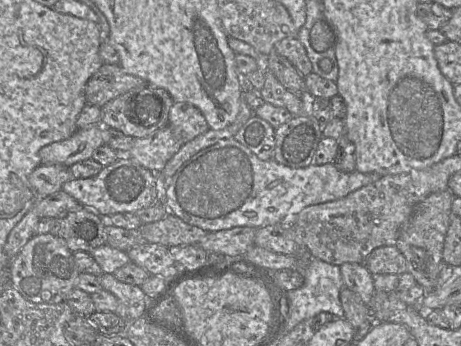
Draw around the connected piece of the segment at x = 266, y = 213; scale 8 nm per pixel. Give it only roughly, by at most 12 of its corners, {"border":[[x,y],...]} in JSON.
{"border":[[232,137],[162,180],[207,232],[260,228],[380,177],[292,168]]}

